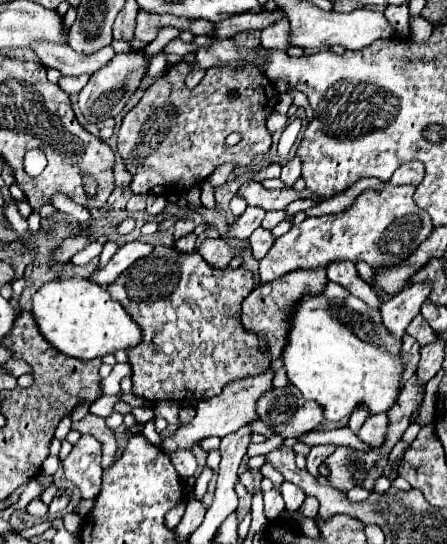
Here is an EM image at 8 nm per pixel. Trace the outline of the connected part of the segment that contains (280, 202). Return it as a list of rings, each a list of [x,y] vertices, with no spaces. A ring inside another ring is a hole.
[[[250,181],[244,183],[238,193],[238,197],[244,197],[248,205],[256,205],[262,207],[264,211],[274,211],[274,209],[286,209],[286,205],[290,205],[296,199],[318,199],[318,197],[310,197],[310,193],[302,191],[296,193],[294,189],[276,189],[276,191],[268,191],[264,187],[260,187],[260,183]]]

